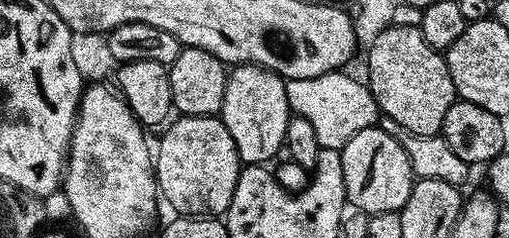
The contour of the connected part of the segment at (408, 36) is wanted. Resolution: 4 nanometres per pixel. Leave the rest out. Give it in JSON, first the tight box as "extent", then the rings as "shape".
{"extent":[366,25,456,135],"shape":[[[387,25],[373,35],[366,58],[371,73],[369,89],[379,111],[396,120],[408,134],[441,135],[444,115],[456,100],[452,72],[448,72],[445,57],[424,40],[421,29],[417,25]]]}

